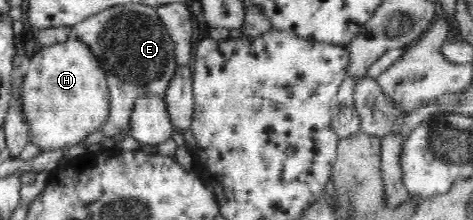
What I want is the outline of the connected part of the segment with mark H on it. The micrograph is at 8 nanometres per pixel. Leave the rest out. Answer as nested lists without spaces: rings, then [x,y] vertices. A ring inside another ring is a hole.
[[[73,34],[64,44],[32,47],[31,52],[30,68],[20,88],[29,141],[44,151],[74,149],[106,124],[111,102],[106,74],[93,50]]]

